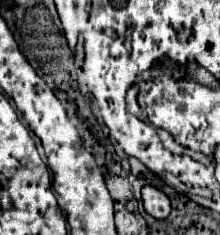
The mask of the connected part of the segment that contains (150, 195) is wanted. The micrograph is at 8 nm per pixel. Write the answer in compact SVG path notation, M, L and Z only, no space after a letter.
M152 185L142 187L142 203L144 211L156 219L166 219L170 215L170 199L166 197L166 193Z

